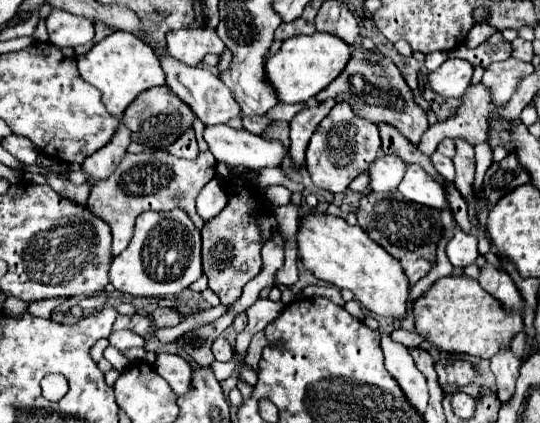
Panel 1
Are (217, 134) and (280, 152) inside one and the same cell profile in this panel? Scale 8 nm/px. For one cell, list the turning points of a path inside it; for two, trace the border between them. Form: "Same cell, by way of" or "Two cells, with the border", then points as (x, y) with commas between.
Same cell, by way of (237, 142), (256, 156)

